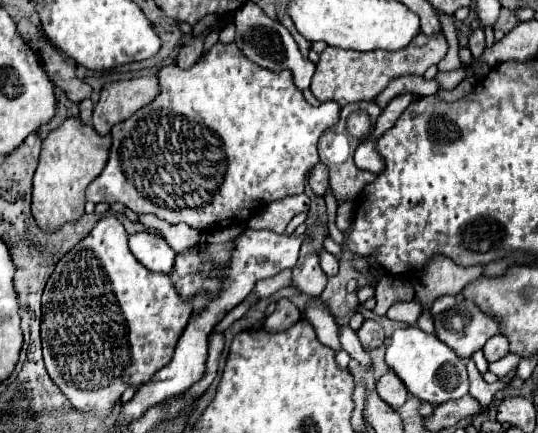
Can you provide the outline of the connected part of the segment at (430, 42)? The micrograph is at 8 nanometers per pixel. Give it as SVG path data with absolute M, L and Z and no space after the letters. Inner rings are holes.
M417 36L407 48L397 52L385 52L385 50L357 52L327 46L317 62L317 70L311 80L311 90L317 100L321 102L335 100L341 106L363 100L375 100L379 96L379 90L383 92L391 80L401 76L423 76L423 72L429 66L439 64L445 54L447 54L447 42L443 36Z

